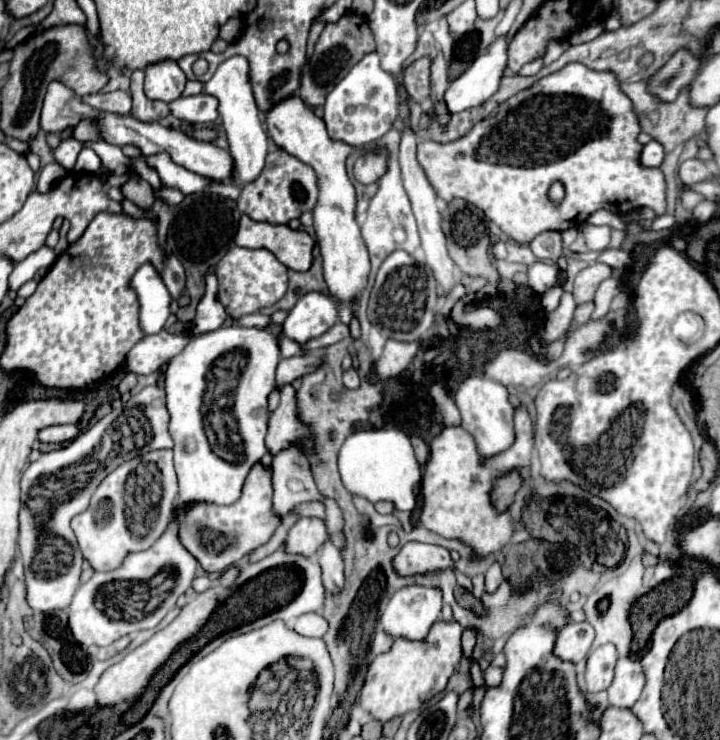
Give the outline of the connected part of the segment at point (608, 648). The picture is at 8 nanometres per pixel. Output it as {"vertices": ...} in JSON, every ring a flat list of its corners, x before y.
{"vertices":[[607,643,597,647,589,659,587,659,587,669,585,669,585,683,589,693,599,693,605,691,611,681,613,681,613,669,617,661,617,649,615,645]]}

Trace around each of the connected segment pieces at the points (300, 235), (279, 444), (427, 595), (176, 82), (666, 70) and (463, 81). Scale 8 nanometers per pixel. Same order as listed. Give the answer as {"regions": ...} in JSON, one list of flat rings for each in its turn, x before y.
{"regions":[[[249,217,241,219,235,243,247,249,269,249,283,265,293,271,307,271,313,265,315,239,303,229,289,229,287,225,255,223]],[[285,385,281,389,281,403,271,413,265,445,271,455,277,455,279,451,291,445,297,445,299,449,307,449,307,451,315,449,313,429,309,423,303,423,299,417,297,393,293,385]],[[409,585,391,595,389,603,385,605,379,617,379,623,393,637,407,637,413,641,421,641,423,637,427,637,431,625,441,617,441,607,443,607,443,593,439,587]],[[171,59,153,63,145,69,145,95,149,99,161,99,165,103,177,99,185,89,185,75]],[[679,51,667,61,663,69,649,81,649,89,653,95,657,95,661,101,675,101,679,91,687,87,695,77,699,69,699,59,691,57,687,51]],[[507,35,497,37,489,47,483,49,483,55,479,55,473,65,449,85,445,101,451,113,479,107,497,93,507,67,507,45]]]}

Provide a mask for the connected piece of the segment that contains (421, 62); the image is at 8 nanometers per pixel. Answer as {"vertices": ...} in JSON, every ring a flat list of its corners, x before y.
{"vertices":[[423,57,411,63,403,73,403,83,407,87,407,93,415,103,423,103,429,97,429,67,431,59]]}

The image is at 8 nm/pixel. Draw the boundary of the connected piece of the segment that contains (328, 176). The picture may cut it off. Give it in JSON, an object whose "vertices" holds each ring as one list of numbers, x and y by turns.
{"vertices":[[297,95,291,101,283,101,283,105,275,105,267,115,267,129,273,141,285,149,289,155,313,167,319,179,319,199,313,209,313,227,319,239,321,257,323,257,323,275,329,287,329,293,343,297,343,301,351,301,359,297,359,293,367,285,369,273,369,255,363,243,359,225,355,221,355,187,347,177,347,157,353,151,343,141,335,141,329,137,325,129,325,121,319,119,311,107,307,107]]}

